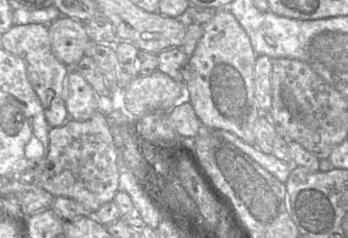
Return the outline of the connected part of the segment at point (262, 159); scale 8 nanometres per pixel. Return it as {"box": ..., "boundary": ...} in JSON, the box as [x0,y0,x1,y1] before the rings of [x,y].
{"box":[211,130,293,184],"boundary":[[[211,130],[217,135],[222,136],[228,142],[234,144],[245,154],[250,156],[253,160],[259,163],[263,168],[274,175],[279,181],[286,184],[291,172],[293,164],[288,164],[272,154],[266,154],[259,150],[255,145],[245,143],[239,137],[226,130]]]}

